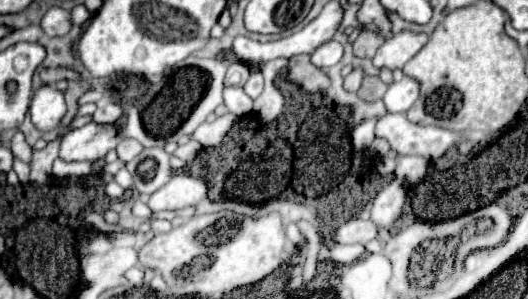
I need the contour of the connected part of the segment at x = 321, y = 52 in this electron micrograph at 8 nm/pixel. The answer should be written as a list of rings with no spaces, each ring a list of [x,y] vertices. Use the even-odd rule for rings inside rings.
[[[329,41],[325,45],[321,45],[313,55],[311,55],[311,61],[317,65],[317,67],[331,67],[331,65],[337,65],[343,57],[343,43],[341,41]]]

